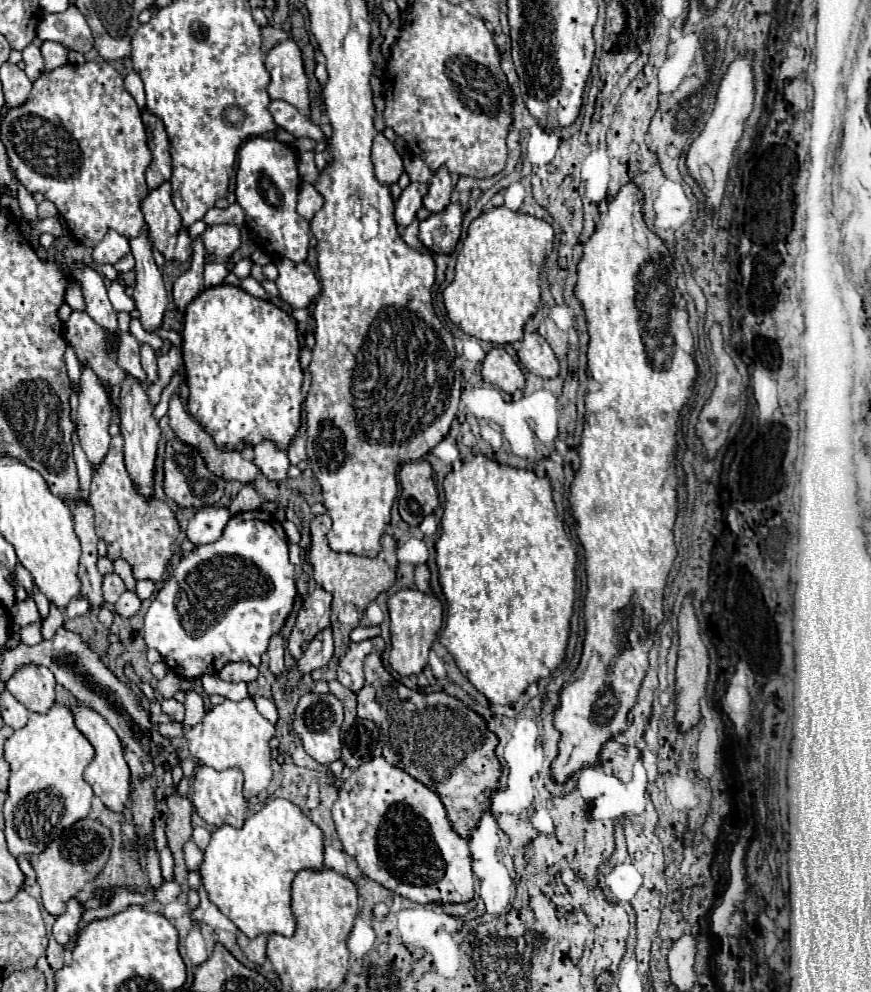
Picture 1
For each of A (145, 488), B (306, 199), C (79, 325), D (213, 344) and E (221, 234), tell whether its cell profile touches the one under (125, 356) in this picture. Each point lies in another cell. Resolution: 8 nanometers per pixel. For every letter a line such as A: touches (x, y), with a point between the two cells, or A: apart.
A: touches (135, 377)
B: apart
C: touches (118, 364)
D: apart
E: apart

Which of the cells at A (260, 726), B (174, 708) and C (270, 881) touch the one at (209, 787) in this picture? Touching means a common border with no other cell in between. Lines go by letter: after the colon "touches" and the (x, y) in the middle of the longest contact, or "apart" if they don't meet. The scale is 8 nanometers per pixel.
A: touches (228, 768)
B: apart
C: touches (234, 826)

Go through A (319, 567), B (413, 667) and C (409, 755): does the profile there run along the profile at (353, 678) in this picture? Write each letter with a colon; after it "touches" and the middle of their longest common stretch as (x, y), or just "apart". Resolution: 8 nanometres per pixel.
A: touches (338, 661)
B: apart
C: touches (363, 672)

